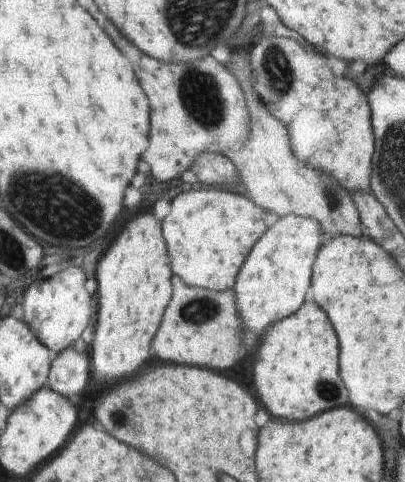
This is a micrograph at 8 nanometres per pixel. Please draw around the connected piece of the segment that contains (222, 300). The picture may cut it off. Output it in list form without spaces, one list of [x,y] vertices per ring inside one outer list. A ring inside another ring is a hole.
[[[177,275],[173,278],[173,294],[151,341],[151,352],[163,362],[196,366],[221,372],[231,370],[243,356],[244,324],[237,310],[233,289],[214,291],[187,286]]]

